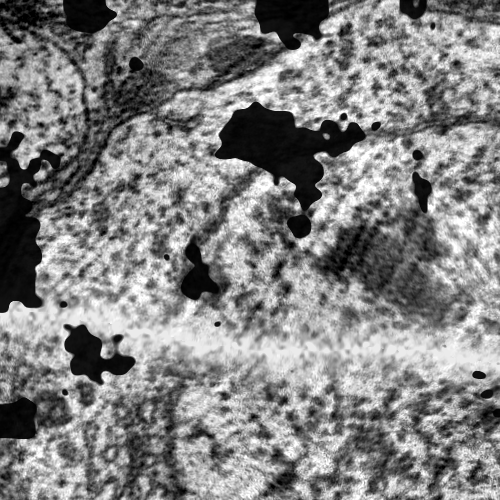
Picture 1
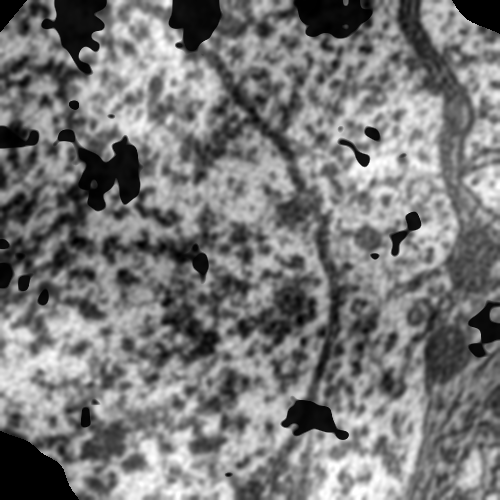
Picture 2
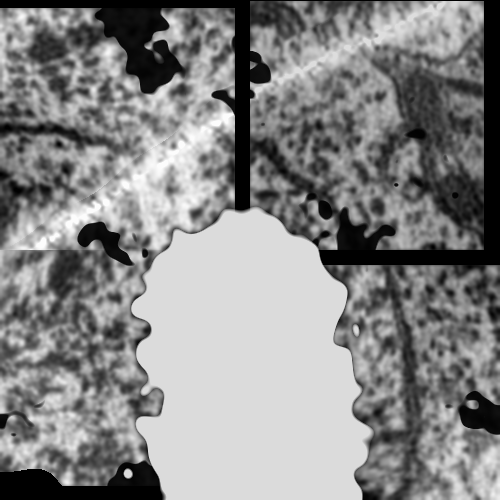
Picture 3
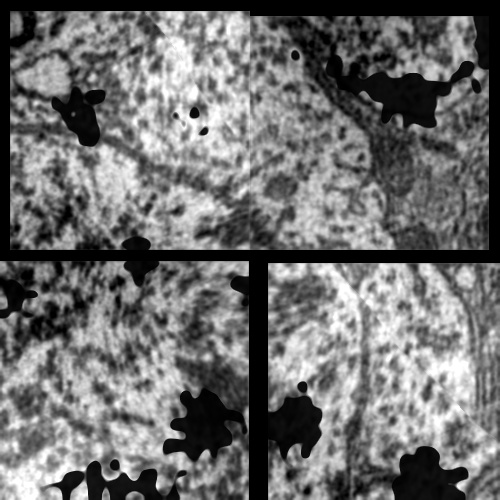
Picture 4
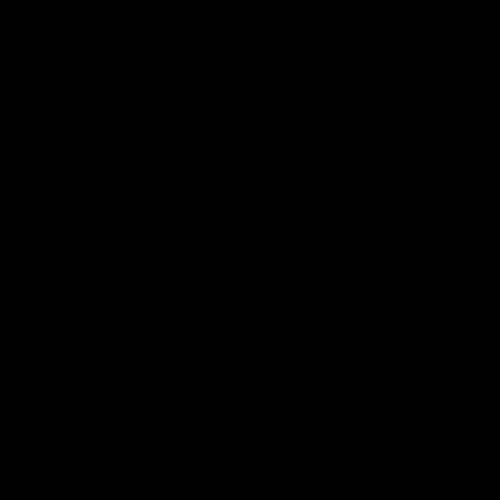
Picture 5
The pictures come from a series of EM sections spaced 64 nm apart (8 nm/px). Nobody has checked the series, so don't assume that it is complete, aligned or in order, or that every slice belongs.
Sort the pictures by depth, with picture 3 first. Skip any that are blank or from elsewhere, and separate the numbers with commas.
3, 2, 4, 1

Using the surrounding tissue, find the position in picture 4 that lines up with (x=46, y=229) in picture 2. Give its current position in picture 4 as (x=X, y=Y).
(x=36, y=374)

